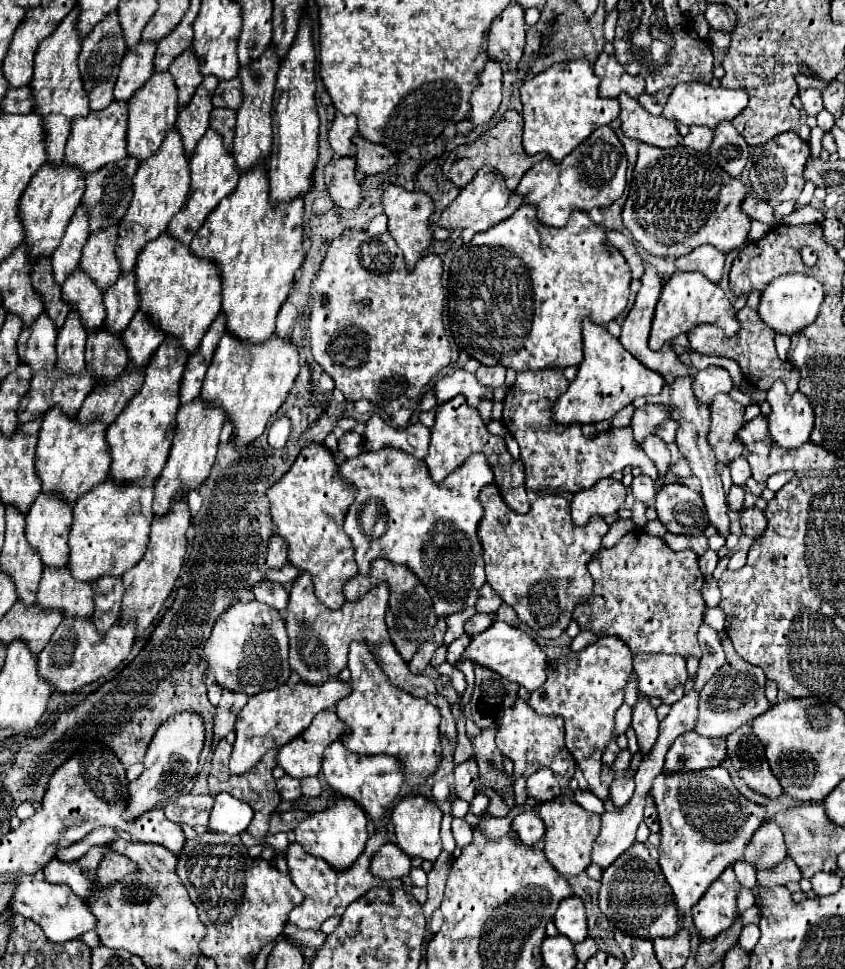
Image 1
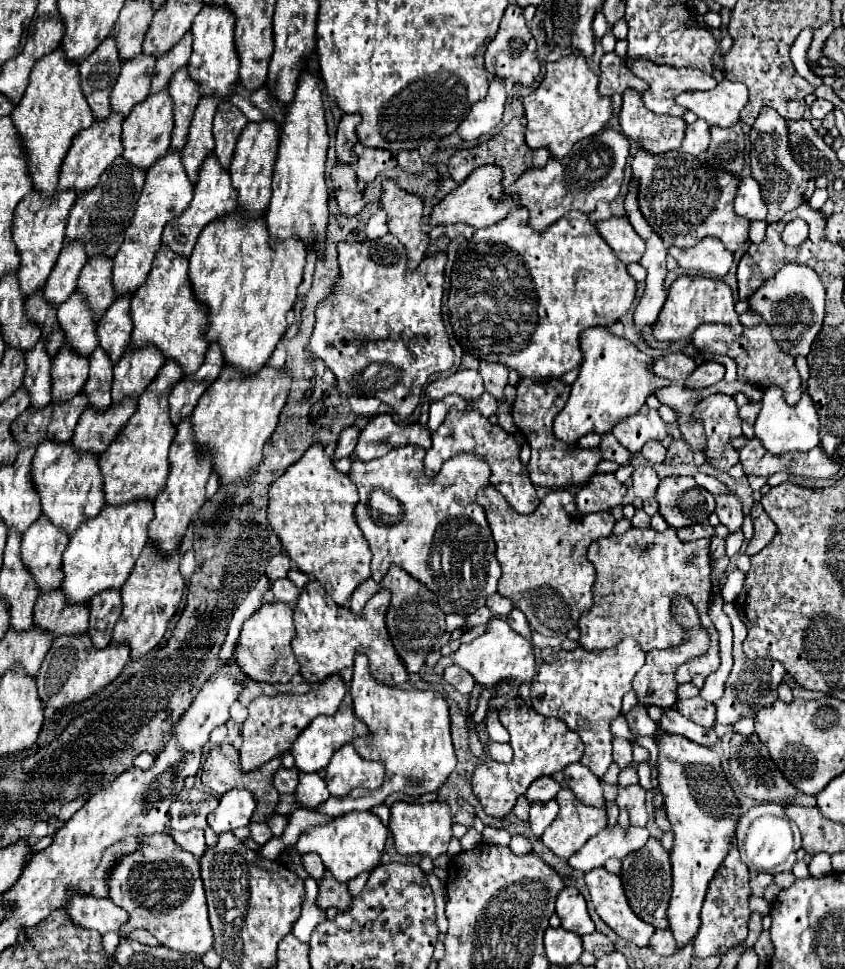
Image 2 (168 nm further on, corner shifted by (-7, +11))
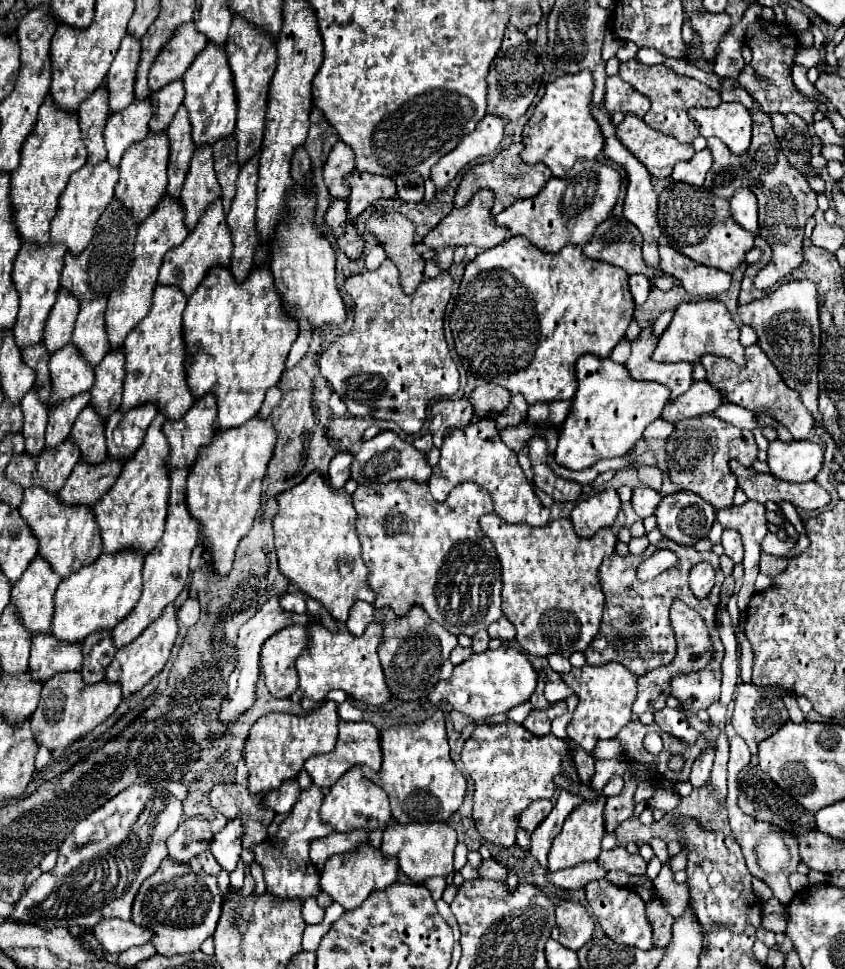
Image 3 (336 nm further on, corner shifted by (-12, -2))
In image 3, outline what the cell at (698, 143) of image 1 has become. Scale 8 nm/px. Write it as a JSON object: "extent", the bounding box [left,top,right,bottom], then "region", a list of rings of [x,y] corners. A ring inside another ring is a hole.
{"extent":[672,148,712,186],"region":[[[704,148],[700,152],[696,152],[690,162],[678,162],[674,172],[672,172],[672,182],[688,182],[694,186],[702,186],[704,176],[708,172],[708,168],[712,166],[712,154]]]}

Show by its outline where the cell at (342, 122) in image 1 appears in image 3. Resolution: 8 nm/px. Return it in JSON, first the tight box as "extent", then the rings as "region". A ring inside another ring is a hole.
{"extent":[324,142,354,198],"region":[[[336,142],[326,164],[324,164],[324,180],[330,188],[330,194],[334,198],[348,196],[348,180],[346,174],[354,170],[354,154],[350,146],[344,146],[344,142]]]}

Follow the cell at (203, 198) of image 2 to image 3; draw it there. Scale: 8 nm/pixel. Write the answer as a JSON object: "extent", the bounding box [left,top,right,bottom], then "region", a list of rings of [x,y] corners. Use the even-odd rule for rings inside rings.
{"extent":[158,200,232,296],"region":[[[218,200],[218,202],[212,202],[212,206],[208,206],[196,230],[190,230],[188,238],[180,246],[168,250],[168,254],[164,256],[162,268],[160,268],[158,282],[176,284],[184,290],[186,296],[190,296],[210,266],[230,266],[230,254],[232,254],[232,232],[228,230],[228,224],[226,224],[222,200]]]}

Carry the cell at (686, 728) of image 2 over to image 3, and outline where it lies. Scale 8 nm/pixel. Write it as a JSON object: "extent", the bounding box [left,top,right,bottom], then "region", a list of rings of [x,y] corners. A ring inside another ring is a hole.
{"extent":[654,708,698,746],"region":[[[664,708],[664,710],[656,712],[654,716],[656,716],[656,724],[660,726],[662,732],[680,738],[686,746],[696,744],[696,740],[698,740],[698,732],[696,732],[694,728],[688,726],[688,722],[686,722],[686,718],[684,718],[684,714],[682,714],[680,710]]]}

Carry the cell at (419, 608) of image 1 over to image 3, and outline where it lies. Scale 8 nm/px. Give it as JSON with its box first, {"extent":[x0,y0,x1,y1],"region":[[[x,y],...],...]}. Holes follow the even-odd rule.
{"extent":[346,600,458,700],"region":[[[362,600],[356,602],[350,610],[350,618],[346,620],[348,630],[354,636],[362,636],[370,622],[384,624],[384,642],[380,644],[378,654],[380,654],[380,662],[382,662],[392,696],[400,700],[416,700],[428,694],[438,682],[440,666],[444,664],[444,660],[448,660],[450,652],[458,644],[456,636],[452,636],[440,624],[432,622],[432,618],[428,618],[428,614],[420,610],[420,606],[412,606],[412,610],[408,610],[404,618],[396,618],[396,614],[392,614],[392,610],[388,608],[376,610],[374,604],[368,604]]]}

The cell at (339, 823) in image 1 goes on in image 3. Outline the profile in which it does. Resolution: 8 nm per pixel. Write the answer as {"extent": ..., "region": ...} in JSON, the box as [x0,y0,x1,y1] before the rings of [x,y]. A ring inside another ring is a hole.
{"extent":[320,842,398,910],"region":[[[368,842],[360,844],[354,850],[348,850],[344,854],[334,854],[328,858],[322,878],[320,878],[320,888],[332,896],[334,902],[342,904],[346,910],[358,908],[372,890],[386,888],[392,882],[396,882],[398,876],[398,864],[394,858],[384,858],[380,848],[370,846]]]}

